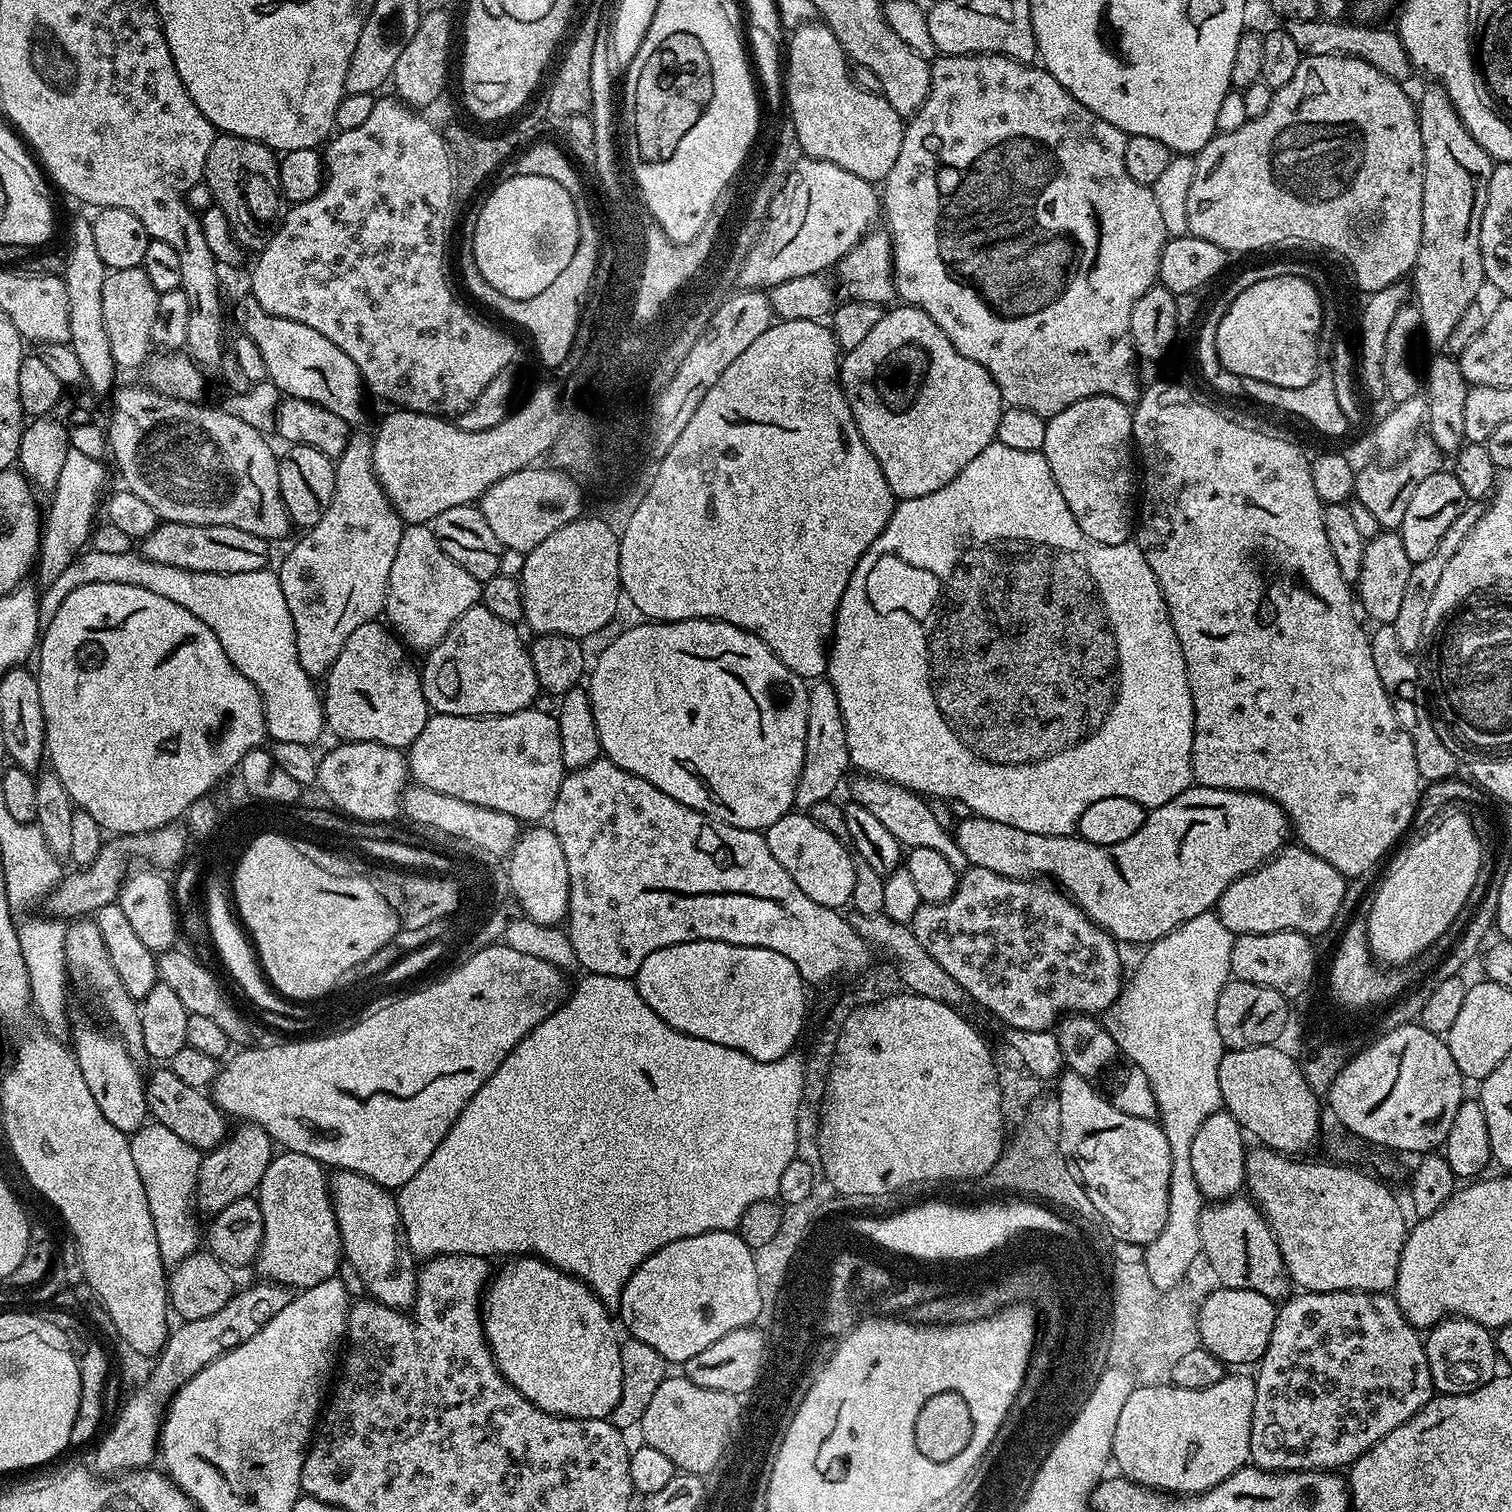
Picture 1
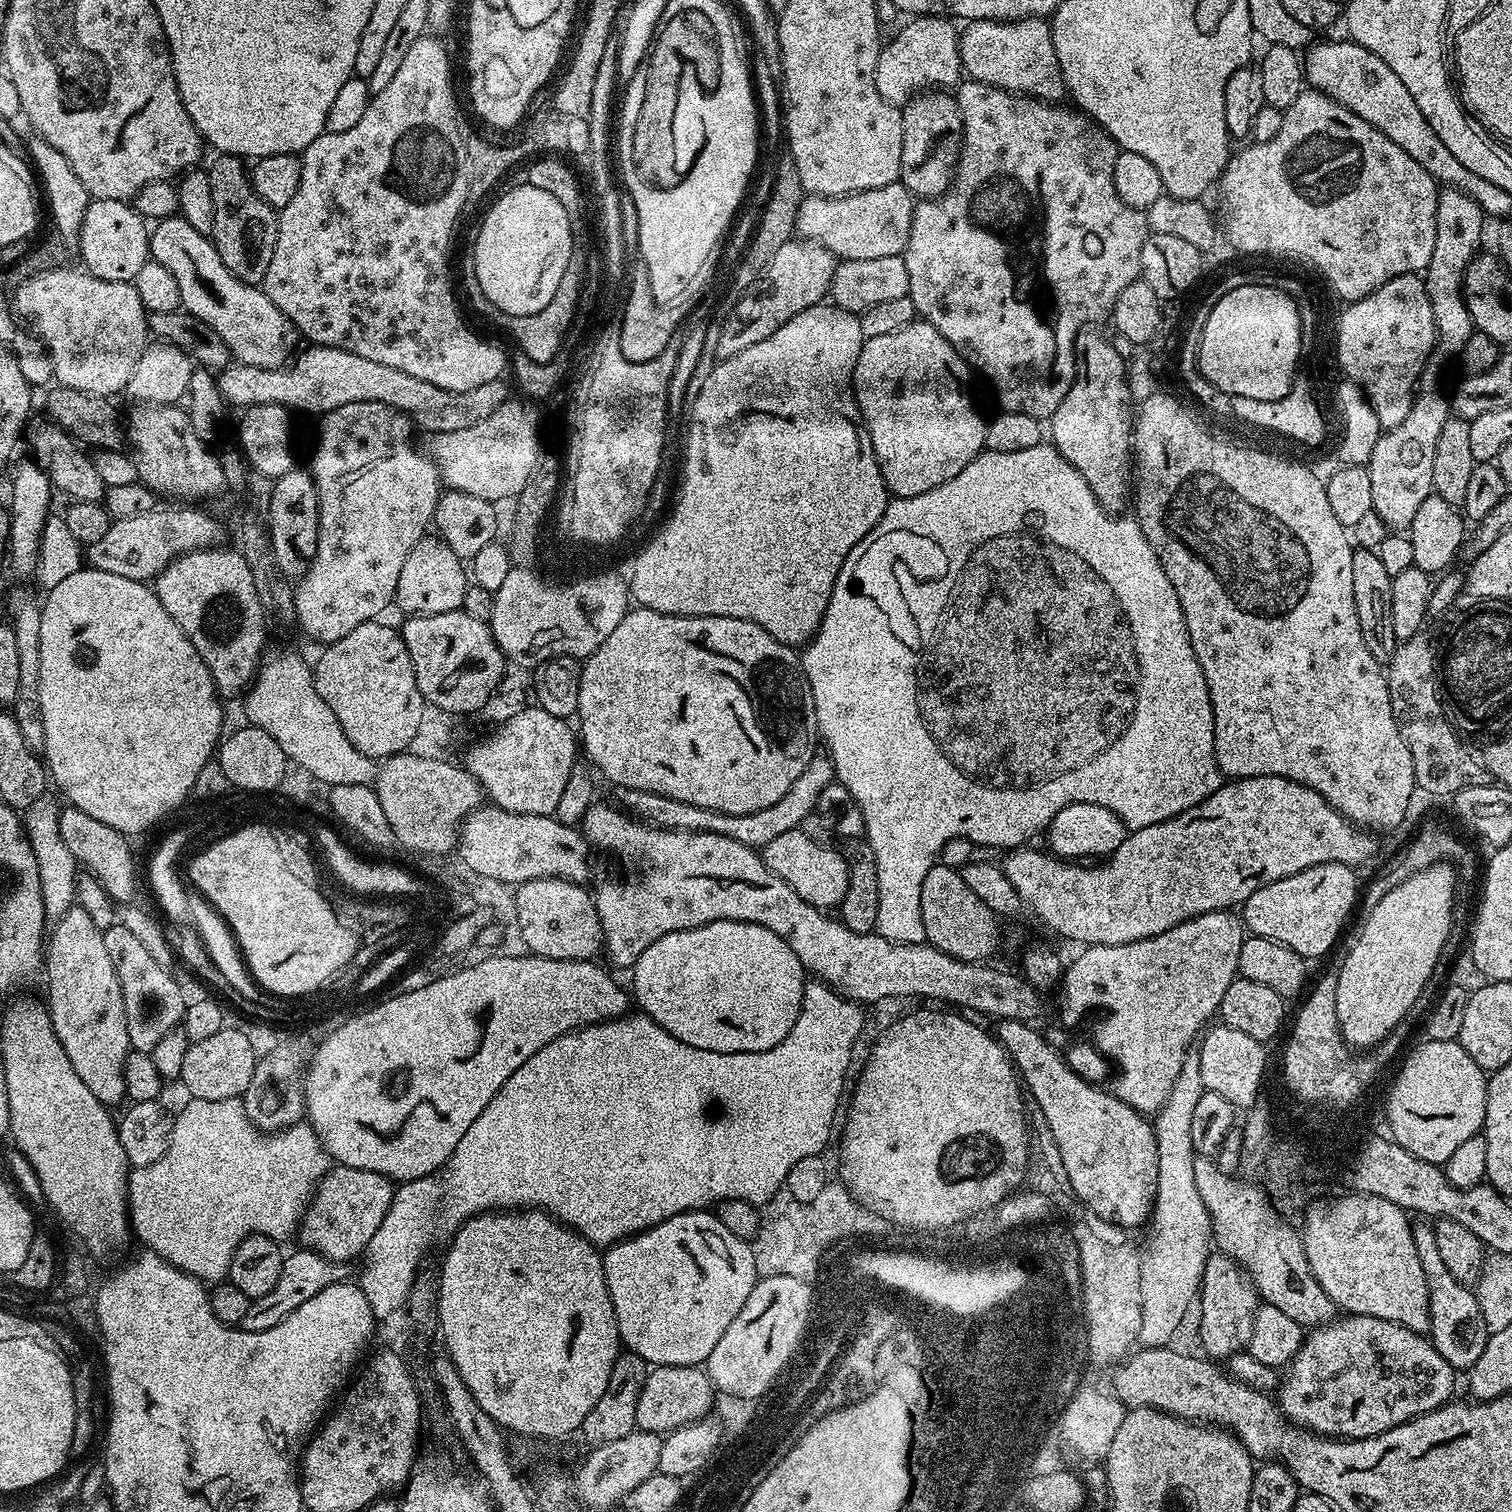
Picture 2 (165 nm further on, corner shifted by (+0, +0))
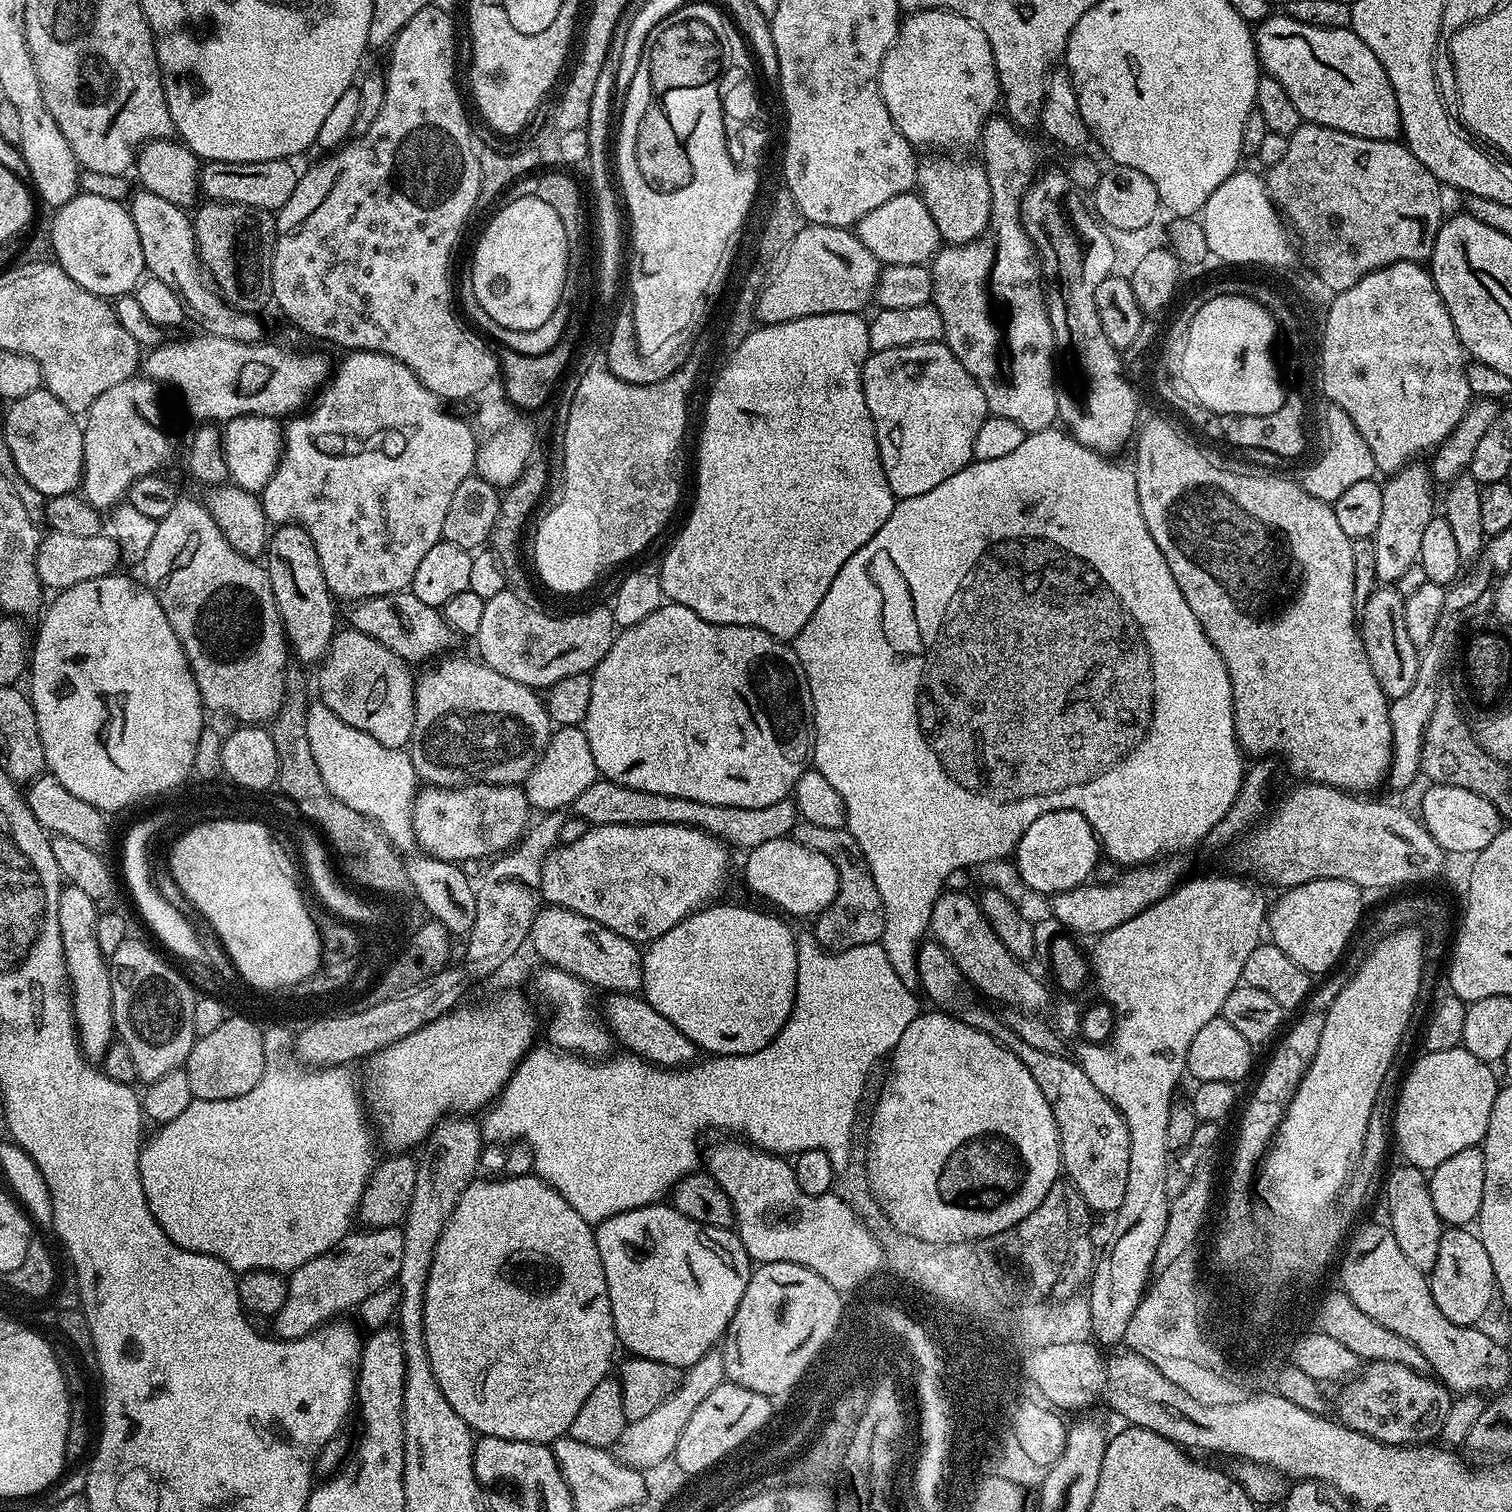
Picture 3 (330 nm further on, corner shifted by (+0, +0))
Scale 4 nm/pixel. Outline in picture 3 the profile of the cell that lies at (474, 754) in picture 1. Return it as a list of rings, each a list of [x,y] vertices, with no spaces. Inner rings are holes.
[[[559,727],[553,731],[548,747],[542,751],[526,777],[529,805],[540,812],[561,811],[581,796],[586,787],[598,778],[590,744],[586,742],[583,727]]]

